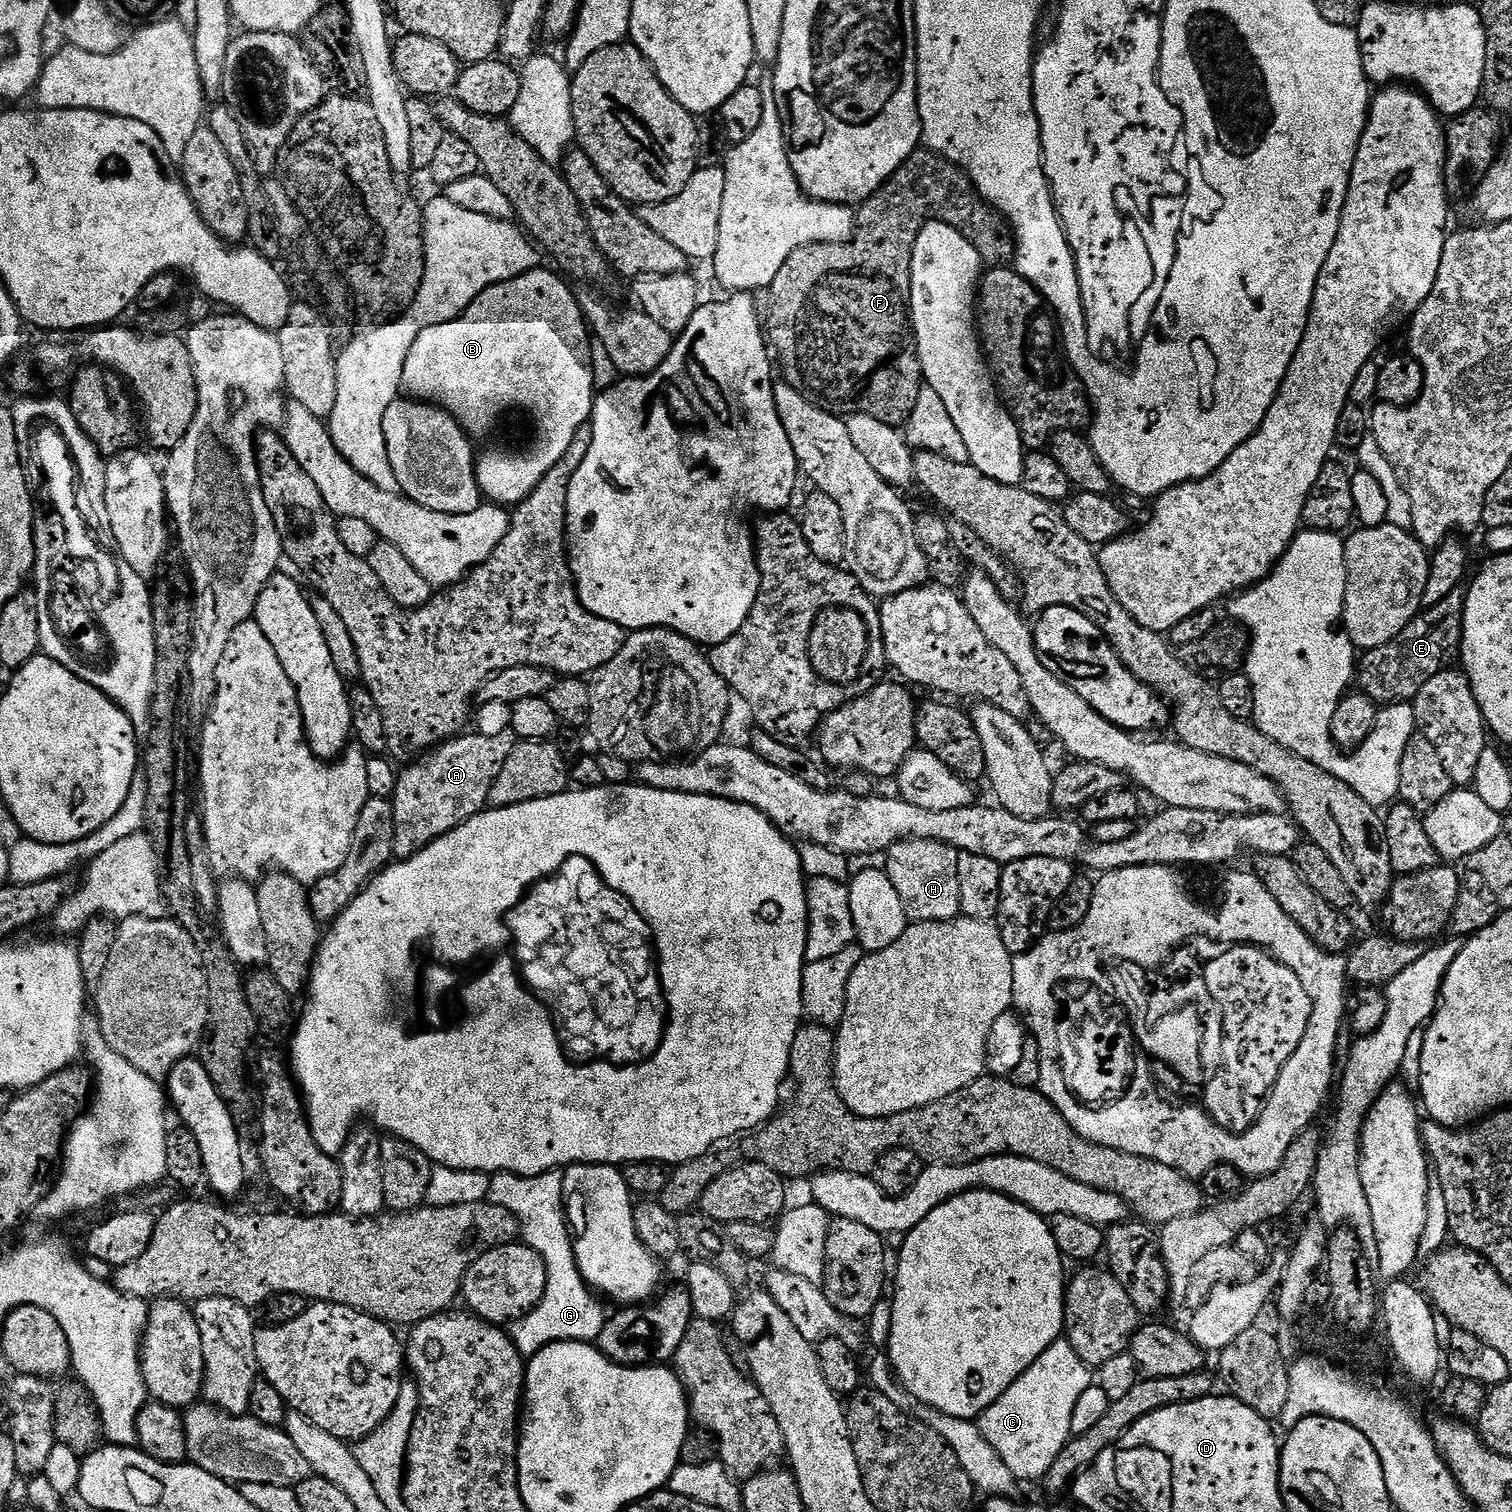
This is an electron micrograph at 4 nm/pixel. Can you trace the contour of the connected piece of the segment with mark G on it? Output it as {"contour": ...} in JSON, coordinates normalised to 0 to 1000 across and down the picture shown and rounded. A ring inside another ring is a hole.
{"contour":[[[372,774],[359,775],[355,778],[341,778],[339,775],[331,775],[326,777],[323,782],[321,794],[322,796],[332,798],[341,804],[341,807],[344,809],[346,822],[350,823],[353,827],[358,829],[361,835],[361,856],[358,858],[358,861],[356,861],[356,864],[350,870],[347,870],[345,873],[341,874],[337,878],[339,887],[341,889],[345,897],[351,898],[356,893],[358,893],[370,886],[396,887],[399,879],[401,867],[399,868],[399,864],[396,862],[397,860],[396,859],[395,855],[387,849],[381,837],[376,805],[373,804]]]}

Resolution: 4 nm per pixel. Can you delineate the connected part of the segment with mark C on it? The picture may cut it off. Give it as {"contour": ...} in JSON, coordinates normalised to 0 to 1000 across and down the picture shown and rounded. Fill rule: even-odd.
{"contour":[[[700,888],[695,889],[685,899],[681,906],[674,910],[671,914],[671,917],[668,917],[668,919],[665,919],[665,922],[663,922],[663,925],[660,925],[660,927],[655,929],[647,938],[652,954],[655,954],[655,956],[657,956],[657,959],[660,959],[663,967],[665,967],[666,971],[667,971],[668,975],[671,975],[673,979],[675,980],[677,980],[677,979],[690,979],[692,972],[694,972],[694,970],[697,970],[697,964],[700,964],[700,962],[702,962],[702,959],[710,950],[708,938],[710,938],[710,929],[716,925],[716,920],[719,919],[724,914],[723,907],[720,903],[715,901],[713,896],[708,893],[701,894],[701,891]]]}

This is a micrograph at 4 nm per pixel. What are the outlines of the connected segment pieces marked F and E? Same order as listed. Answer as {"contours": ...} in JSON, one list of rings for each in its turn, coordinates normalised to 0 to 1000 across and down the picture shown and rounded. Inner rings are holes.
{"contours":[[[[606,99],[604,101],[602,104],[599,104],[599,107],[597,107],[597,110],[594,110],[594,112],[575,132],[568,136],[566,142],[567,150],[565,151],[563,159],[552,160],[553,161],[532,160],[530,161],[529,163],[524,164],[522,171],[520,171],[520,173],[517,173],[512,187],[509,189],[511,196],[508,198],[508,209],[507,206],[507,222],[512,231],[515,245],[516,243],[519,245],[518,253],[525,255],[525,258],[530,259],[536,267],[540,267],[545,272],[556,276],[563,274],[575,274],[576,276],[581,276],[581,279],[587,280],[589,282],[593,284],[600,281],[602,274],[604,274],[604,268],[607,266],[607,261],[610,256],[610,247],[608,245],[608,237],[606,233],[606,220],[603,218],[602,208],[603,169],[604,168],[607,155],[611,151],[613,146],[622,146],[624,148],[630,148],[645,163],[649,173],[653,177],[667,176],[672,171],[672,159],[669,150],[665,149],[664,144],[658,140],[655,135],[653,135],[648,130],[644,120],[640,117],[640,114],[637,111],[634,111],[631,107],[623,104],[620,101]]],[[[962,389],[958,395],[954,396],[954,398],[951,398],[951,401],[942,401],[939,407],[931,412],[930,417],[925,419],[923,423],[903,431],[899,435],[898,444],[896,447],[896,452],[899,452],[899,457],[905,460],[911,467],[929,467],[936,463],[938,456],[940,456],[940,454],[943,454],[948,446],[960,442],[965,437],[969,401],[969,390]]]]}

